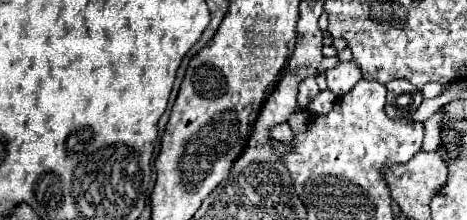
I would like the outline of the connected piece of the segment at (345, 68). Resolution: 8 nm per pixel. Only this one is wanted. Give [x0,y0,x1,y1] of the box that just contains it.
[326,61,362,97]

